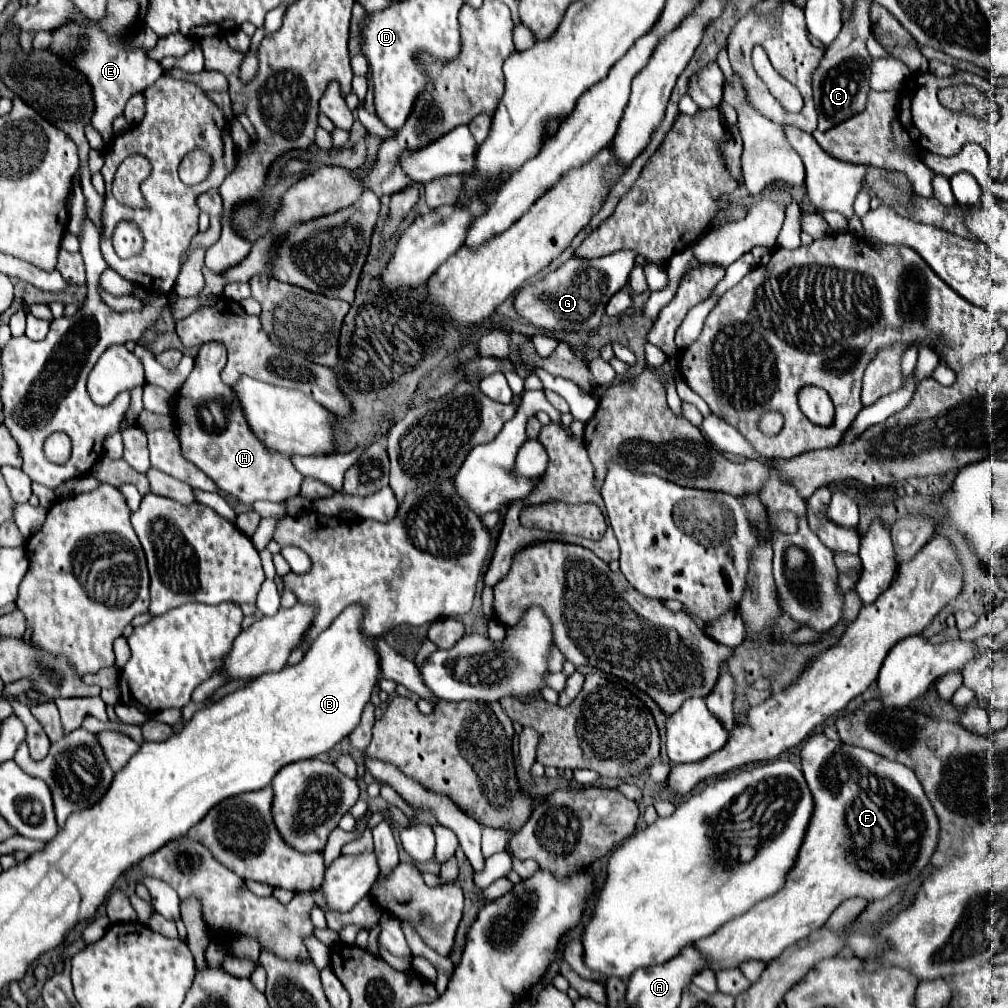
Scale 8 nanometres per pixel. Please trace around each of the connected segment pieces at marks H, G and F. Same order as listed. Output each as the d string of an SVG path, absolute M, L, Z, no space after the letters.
M207 342L203 352L199 350L199 360L195 360L189 378L179 390L175 418L179 422L183 456L203 470L223 494L235 496L245 506L253 506L257 500L283 502L297 496L303 476L293 468L287 456L267 450L265 444L253 436L233 388L221 382L219 374L225 362L225 346Z
M619 250L597 260L571 258L561 268L547 274L543 280L523 288L515 298L515 308L533 326L561 326L575 334L589 334L599 326L607 300L623 286L627 286L627 278L635 266L635 258L635 250Z
M821 732L809 736L803 744L801 766L815 798L815 810L797 864L789 872L789 880L781 892L757 902L745 914L729 920L715 934L695 942L695 946L713 962L713 972L721 968L737 968L751 958L765 962L777 958L787 946L809 936L813 930L819 930L841 902L855 896L871 902L909 884L925 870L935 852L939 820L911 768L877 756L875 752L867 752L865 748L829 740Z

